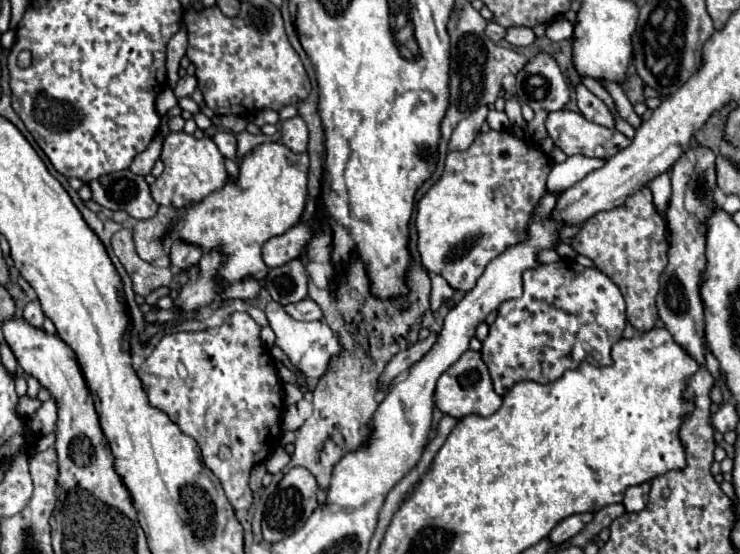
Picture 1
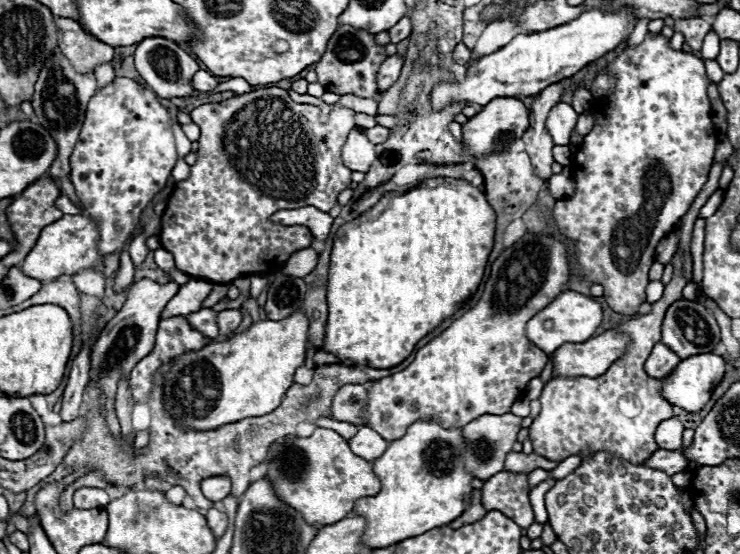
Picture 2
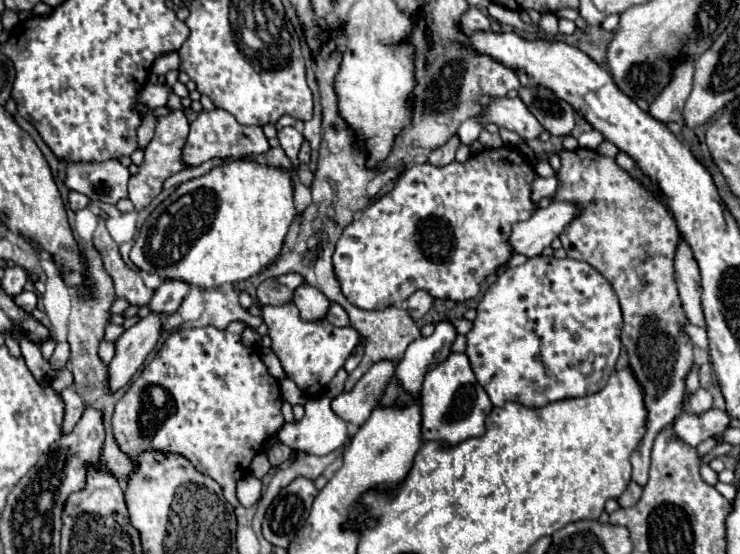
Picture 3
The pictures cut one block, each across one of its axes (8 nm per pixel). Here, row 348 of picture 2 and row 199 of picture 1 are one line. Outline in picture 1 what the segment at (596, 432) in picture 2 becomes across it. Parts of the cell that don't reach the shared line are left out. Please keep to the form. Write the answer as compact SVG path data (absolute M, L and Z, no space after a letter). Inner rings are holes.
M644 186L636 194L632 194L622 206L612 208L608 212L598 212L596 216L592 216L580 228L580 232L572 238L570 246L578 254L590 258L594 262L594 266L622 290L622 296L626 300L626 318L638 332L644 334L656 326L656 320L658 320L656 294L660 288L660 274L664 272L664 268L668 264L668 244L666 244L666 220L654 210L652 192L648 186Z

